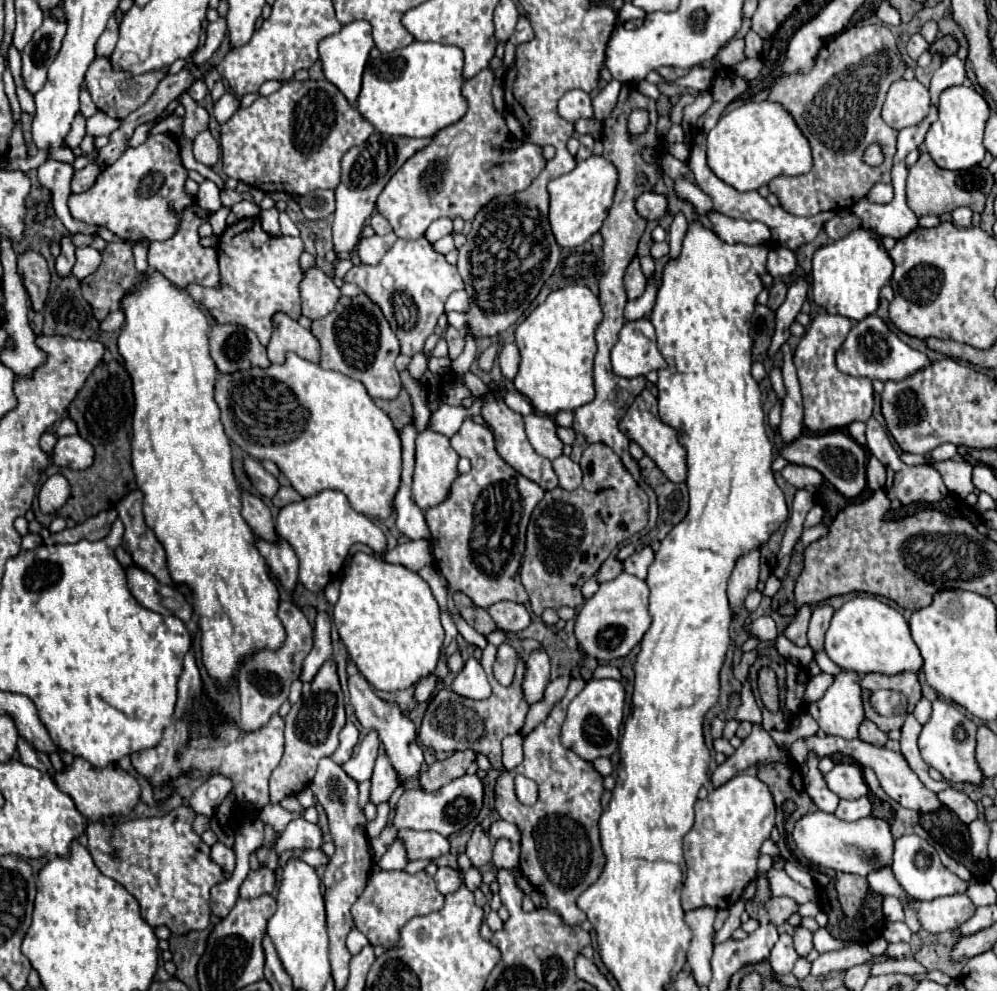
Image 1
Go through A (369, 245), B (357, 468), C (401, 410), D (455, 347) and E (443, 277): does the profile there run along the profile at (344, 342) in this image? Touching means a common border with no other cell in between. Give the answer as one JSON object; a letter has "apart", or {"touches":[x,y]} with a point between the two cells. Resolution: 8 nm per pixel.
{"A":"apart","B":{"touches":[350,378]},"C":{"touches":[389,399]},"D":"apart","E":{"touches":[384,318]}}

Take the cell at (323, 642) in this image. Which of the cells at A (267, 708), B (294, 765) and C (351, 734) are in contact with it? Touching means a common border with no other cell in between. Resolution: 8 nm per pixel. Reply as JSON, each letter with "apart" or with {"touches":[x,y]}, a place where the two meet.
{"A":{"touches":[308,653]},"B":{"touches":[319,668]},"C":"apart"}

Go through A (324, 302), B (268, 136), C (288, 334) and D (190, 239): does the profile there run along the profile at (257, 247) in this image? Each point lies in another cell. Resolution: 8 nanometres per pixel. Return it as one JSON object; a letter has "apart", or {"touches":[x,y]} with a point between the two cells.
{"A":{"touches":[300,293]},"B":"apart","C":{"touches":[272,321]},"D":{"touches":[220,276]}}

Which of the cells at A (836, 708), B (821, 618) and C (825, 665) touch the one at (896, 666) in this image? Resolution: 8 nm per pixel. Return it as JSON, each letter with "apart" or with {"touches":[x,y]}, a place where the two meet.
{"A":{"touches":[853,671]},"B":{"touches":[826,631]},"C":{"touches":[833,661]}}

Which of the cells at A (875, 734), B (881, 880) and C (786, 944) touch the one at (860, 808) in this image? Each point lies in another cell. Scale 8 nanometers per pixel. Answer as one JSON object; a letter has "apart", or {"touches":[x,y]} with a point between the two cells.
{"A":"apart","B":"apart","C":"apart"}

